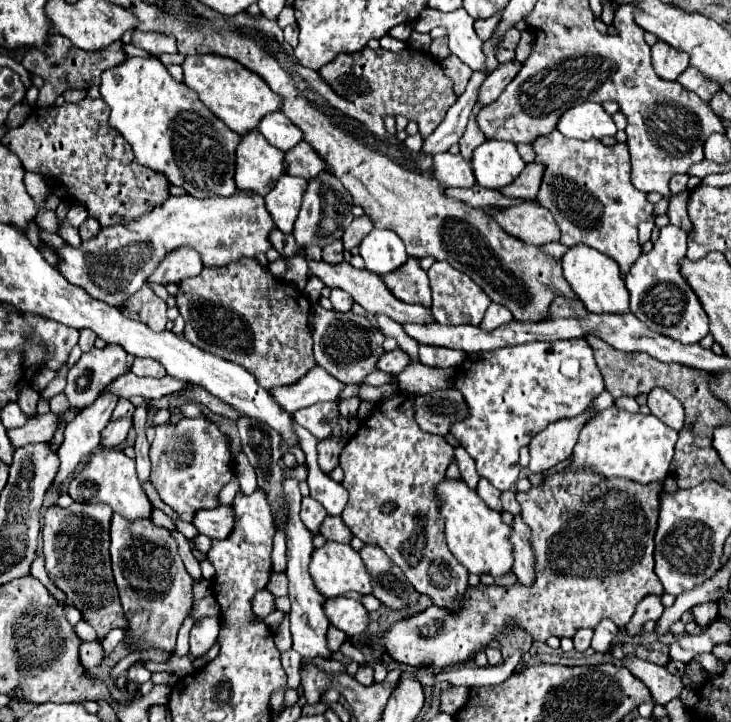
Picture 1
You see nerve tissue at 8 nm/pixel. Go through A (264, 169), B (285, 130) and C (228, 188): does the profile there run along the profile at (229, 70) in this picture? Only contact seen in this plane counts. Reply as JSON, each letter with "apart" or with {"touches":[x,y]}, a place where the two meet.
{"A":{"touches":[249,132]},"B":{"touches":[265,116]},"C":{"touches":[210,109]}}

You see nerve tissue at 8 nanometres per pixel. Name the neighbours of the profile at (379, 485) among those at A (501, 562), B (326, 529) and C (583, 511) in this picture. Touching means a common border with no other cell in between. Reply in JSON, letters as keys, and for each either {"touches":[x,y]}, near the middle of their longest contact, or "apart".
{"A":{"touches":[444,530]},"B":{"touches":[346,525]},"C":{"touches":[449,609]}}

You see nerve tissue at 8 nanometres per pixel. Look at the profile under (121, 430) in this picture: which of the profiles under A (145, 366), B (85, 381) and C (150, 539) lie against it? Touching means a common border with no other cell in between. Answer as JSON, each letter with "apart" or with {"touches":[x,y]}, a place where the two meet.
{"A":"apart","B":"apart","C":"apart"}

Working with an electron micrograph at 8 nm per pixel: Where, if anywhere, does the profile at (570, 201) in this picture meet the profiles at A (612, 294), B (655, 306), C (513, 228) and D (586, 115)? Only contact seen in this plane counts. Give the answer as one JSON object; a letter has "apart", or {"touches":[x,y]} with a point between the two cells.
{"A":{"touches":[601,253]},"B":{"touches":[631,266]},"C":{"touches":[553,218]},"D":{"touches":[575,138]}}

